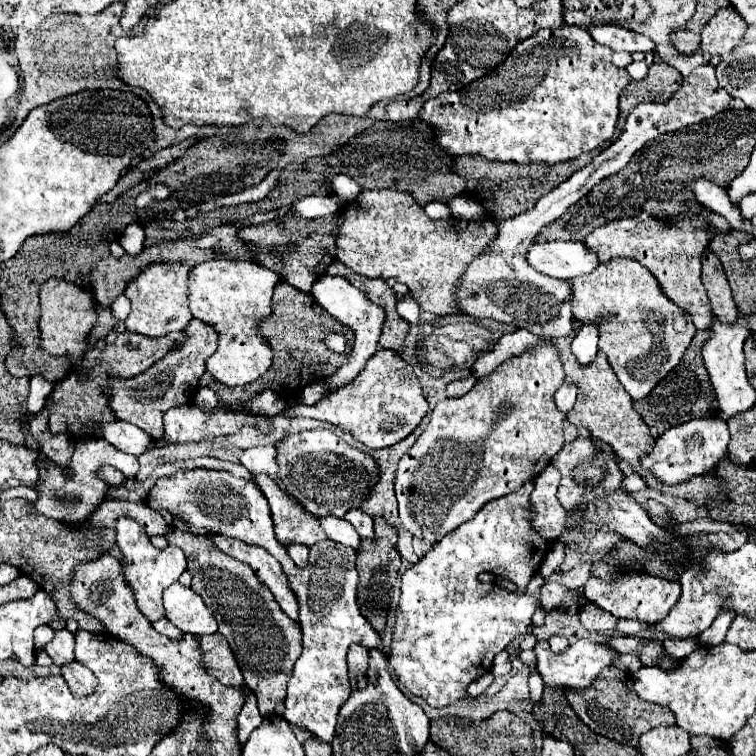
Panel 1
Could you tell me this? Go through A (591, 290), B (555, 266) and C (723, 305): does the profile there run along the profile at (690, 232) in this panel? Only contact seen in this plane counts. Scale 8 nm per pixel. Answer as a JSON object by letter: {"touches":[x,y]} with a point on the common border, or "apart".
{"A":{"touches":[658,283]},"B":{"touches":[591,250]},"C":{"touches":[703,284]}}

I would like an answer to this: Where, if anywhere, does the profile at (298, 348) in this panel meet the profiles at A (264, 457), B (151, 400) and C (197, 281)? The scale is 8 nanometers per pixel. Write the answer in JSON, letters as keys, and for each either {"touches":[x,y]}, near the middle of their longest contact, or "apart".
{"A":"apart","B":{"touches":[201,377]},"C":{"touches":[263,338]}}

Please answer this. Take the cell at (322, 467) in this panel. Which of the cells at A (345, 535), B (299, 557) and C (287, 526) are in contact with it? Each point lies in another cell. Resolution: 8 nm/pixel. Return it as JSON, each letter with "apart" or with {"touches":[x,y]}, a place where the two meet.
{"A":{"touches":[330,515]},"B":"apart","C":{"touches":[310,512]}}

